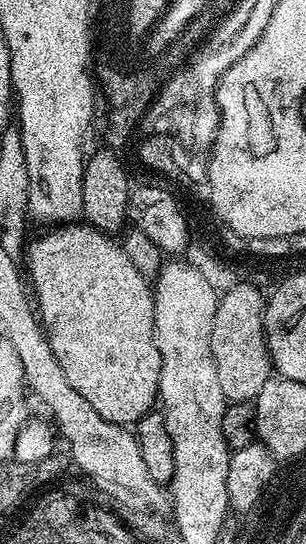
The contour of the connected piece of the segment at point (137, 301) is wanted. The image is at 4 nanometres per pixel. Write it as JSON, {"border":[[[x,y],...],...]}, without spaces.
{"border":[[[86,222],[61,224],[44,232],[47,232],[44,236],[37,237],[35,241],[32,239],[30,243],[26,245],[25,261],[27,260],[27,268],[25,264],[25,276],[29,281],[29,288],[33,293],[34,303],[37,305],[37,319],[43,326],[43,333],[47,335],[51,352],[57,358],[61,370],[65,370],[65,378],[69,378],[69,386],[73,386],[73,390],[77,390],[77,394],[81,394],[81,398],[85,398],[85,402],[89,402],[89,406],[93,406],[93,410],[95,410],[97,414],[101,414],[101,418],[105,418],[114,424],[134,426],[138,424],[143,416],[146,416],[148,412],[156,407],[159,394],[161,354],[158,352],[157,342],[155,341],[154,294],[152,285],[149,283],[149,280],[142,277],[141,274],[137,272],[136,267],[129,262],[122,243],[115,241],[114,244],[114,242],[111,241],[114,239],[112,239],[108,233],[98,232],[96,228],[91,227],[91,225]]]}

